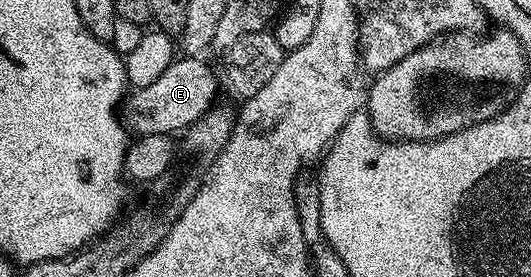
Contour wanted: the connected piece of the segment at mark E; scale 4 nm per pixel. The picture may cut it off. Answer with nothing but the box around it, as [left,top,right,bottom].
[127,55,219,136]

